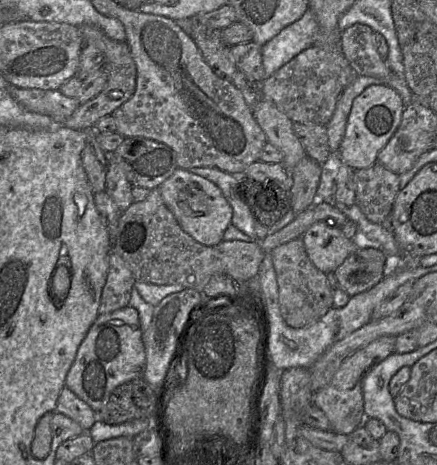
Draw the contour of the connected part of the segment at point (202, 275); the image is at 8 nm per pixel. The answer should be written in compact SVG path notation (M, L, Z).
M159 188L150 191L142 202L133 202L120 216L117 228L116 244L112 253L119 254L132 271L136 281L155 285L183 285L185 288L202 292L214 275L227 275L238 283L256 283L256 277L265 253L260 241L245 242L241 240L224 240L214 246L197 242L179 225L176 218L165 204Z

